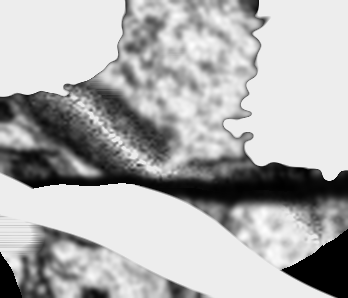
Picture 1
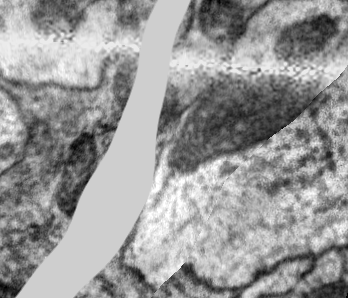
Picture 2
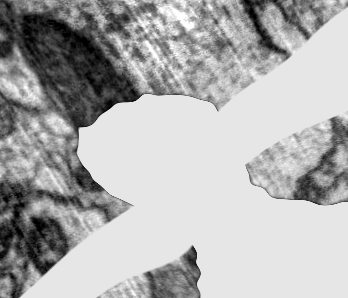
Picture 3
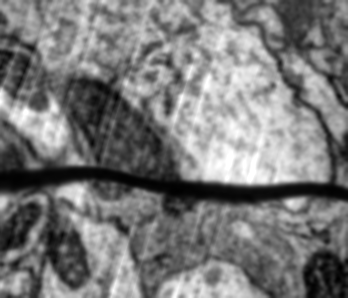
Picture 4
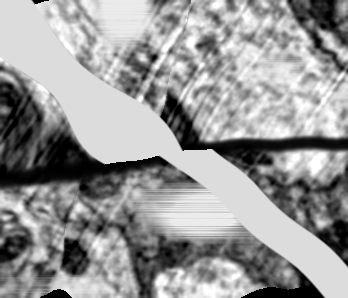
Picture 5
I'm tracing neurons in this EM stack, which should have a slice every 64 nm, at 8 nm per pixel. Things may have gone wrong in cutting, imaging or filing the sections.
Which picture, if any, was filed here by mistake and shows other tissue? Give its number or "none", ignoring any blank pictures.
none

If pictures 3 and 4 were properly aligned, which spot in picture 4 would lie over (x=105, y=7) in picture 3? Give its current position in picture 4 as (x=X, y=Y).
(x=125, y=49)

